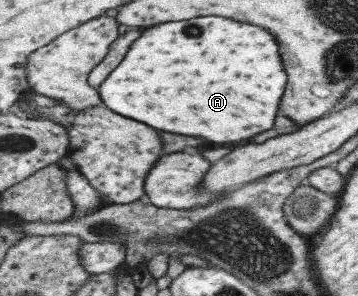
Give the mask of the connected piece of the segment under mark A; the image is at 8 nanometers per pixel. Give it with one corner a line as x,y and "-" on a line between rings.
219,16
155,24
141,32
129,46
119,66
96,87
107,108
125,118
143,122
155,130
199,136
209,142
239,142
273,126
279,98
285,90
285,70
273,36
251,24

